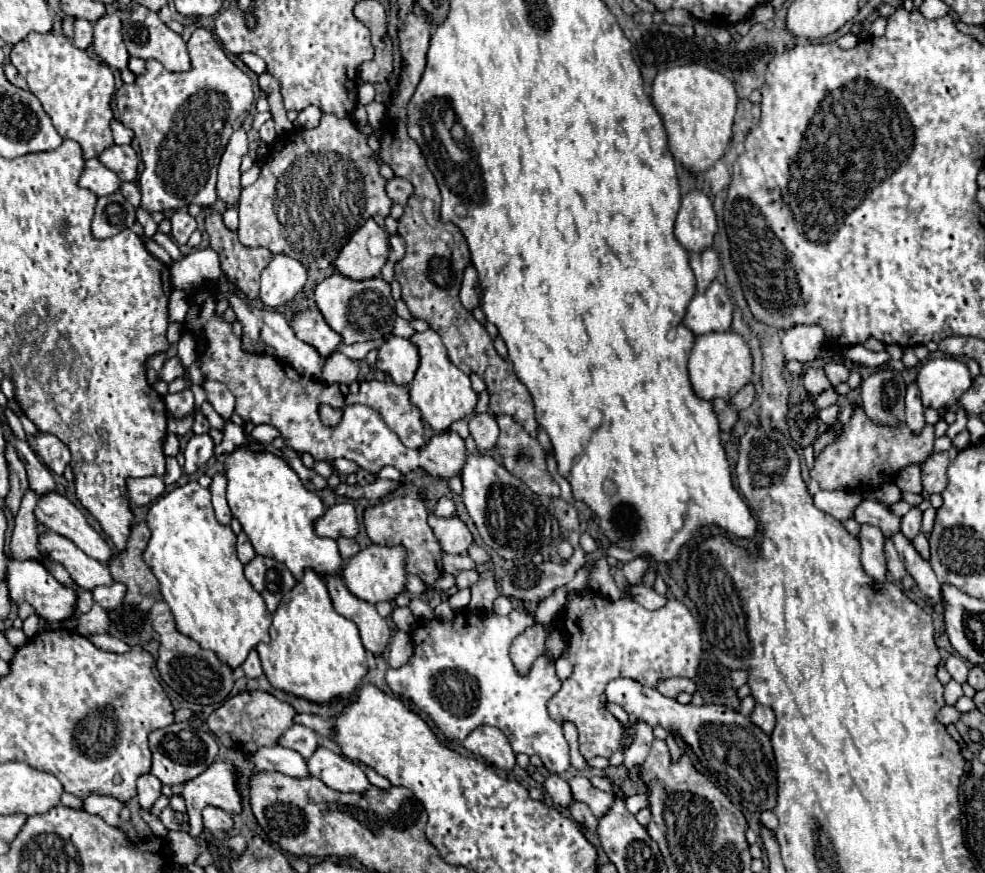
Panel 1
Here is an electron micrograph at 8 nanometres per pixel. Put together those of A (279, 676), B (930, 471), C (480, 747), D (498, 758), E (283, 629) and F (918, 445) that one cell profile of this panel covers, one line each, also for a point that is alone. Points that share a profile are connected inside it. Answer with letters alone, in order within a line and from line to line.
A E
B
C D
F

